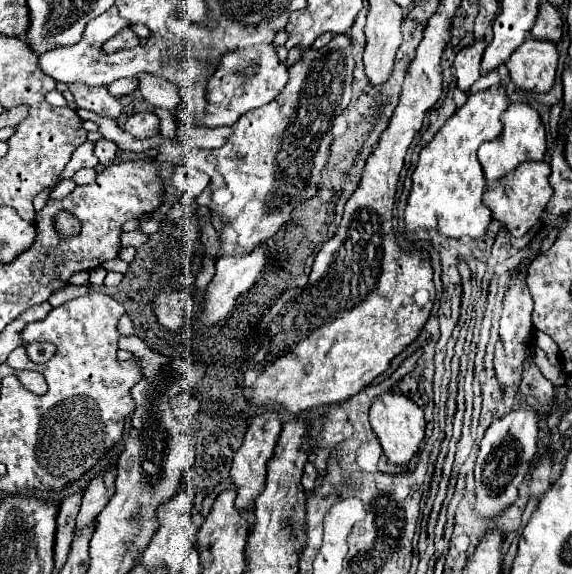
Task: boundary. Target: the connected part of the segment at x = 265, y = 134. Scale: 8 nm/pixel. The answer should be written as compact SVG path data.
M335 35L323 49L307 49L303 59L289 67L291 79L285 89L267 107L241 115L233 125L233 135L219 149L189 149L185 155L181 153L181 145L161 135L143 141L145 149L159 147L159 161L177 157L211 177L211 183L195 201L225 217L225 229L219 233L221 251L217 257L251 253L279 231L297 203L315 195L333 141L331 123L351 101L355 67L351 53L353 39L349 35Z

